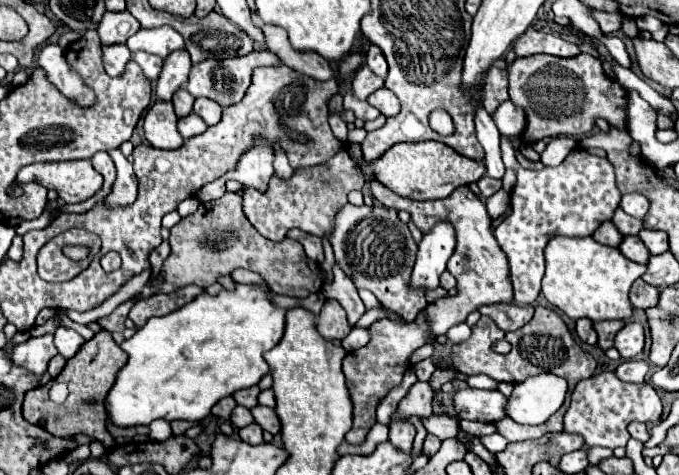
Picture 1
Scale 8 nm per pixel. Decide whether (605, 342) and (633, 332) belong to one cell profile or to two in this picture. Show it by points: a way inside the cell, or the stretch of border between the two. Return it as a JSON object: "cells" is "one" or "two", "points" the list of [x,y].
{"cells":"two","points":[[614,346],[615,335],[617,335],[617,333],[626,325],[626,322]]}

